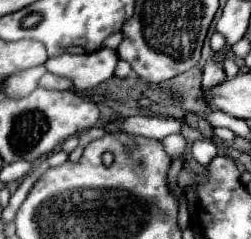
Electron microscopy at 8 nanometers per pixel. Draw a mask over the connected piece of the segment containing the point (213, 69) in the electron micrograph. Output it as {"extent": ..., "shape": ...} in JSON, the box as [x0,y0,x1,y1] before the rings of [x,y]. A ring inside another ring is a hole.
{"extent":[202,60,226,94],"shape":[[[214,60],[206,62],[206,66],[204,66],[204,78],[202,78],[202,92],[206,94],[210,88],[222,84],[224,80],[226,80],[226,74],[222,70],[222,64],[218,64]]]}

